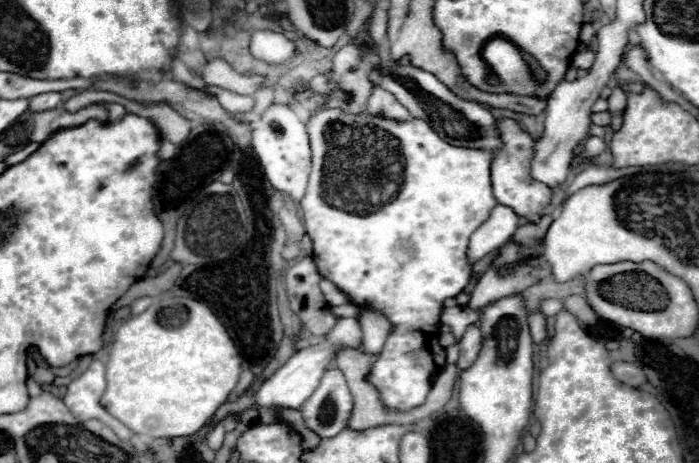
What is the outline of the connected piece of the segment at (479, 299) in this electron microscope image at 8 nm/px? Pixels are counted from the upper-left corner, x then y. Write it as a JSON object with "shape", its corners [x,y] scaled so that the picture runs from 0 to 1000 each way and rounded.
{"shape":[[[757,572],[742,577],[737,590],[725,594],[725,598],[714,598],[708,590],[708,581],[697,581],[694,594],[688,594],[688,603],[682,607],[680,624],[671,633],[671,654],[668,663],[674,667],[685,667],[702,650],[711,650],[717,641],[734,637],[748,629],[751,620],[763,616],[771,603],[774,585],[771,581],[760,581]]]}

